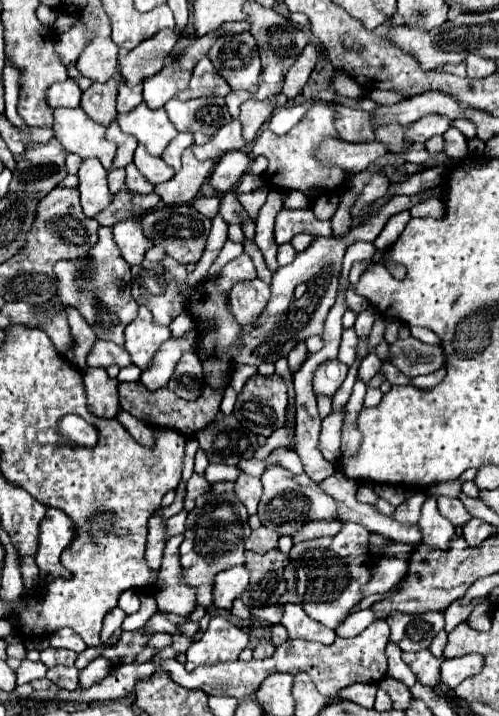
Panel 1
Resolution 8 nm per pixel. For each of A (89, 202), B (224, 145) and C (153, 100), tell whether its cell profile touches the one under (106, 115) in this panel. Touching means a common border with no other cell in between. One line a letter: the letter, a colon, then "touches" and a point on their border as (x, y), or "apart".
A: apart
B: apart
C: apart

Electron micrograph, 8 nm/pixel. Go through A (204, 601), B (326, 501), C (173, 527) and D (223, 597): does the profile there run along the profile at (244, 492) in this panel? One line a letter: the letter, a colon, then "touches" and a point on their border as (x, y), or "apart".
A: touches (240, 500)
B: touches (261, 495)
C: apart
D: apart

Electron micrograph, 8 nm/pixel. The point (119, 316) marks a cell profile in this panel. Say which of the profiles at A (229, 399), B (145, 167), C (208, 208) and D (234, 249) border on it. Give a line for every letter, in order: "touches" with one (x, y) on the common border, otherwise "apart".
A: apart
B: apart
C: apart
D: apart

